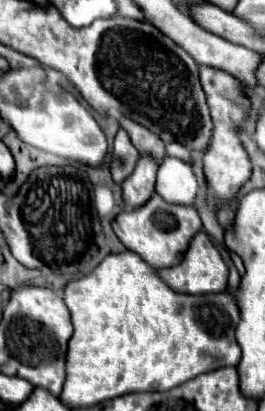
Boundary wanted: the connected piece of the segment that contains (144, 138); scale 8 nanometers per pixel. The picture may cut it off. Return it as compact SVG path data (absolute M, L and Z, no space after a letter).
M120 116L120 126L130 134L132 144L140 150L140 152L150 152L154 156L158 156L158 160L162 160L164 154L164 142L160 140L160 136L156 136L154 132L150 132L146 126L134 122L128 116Z

